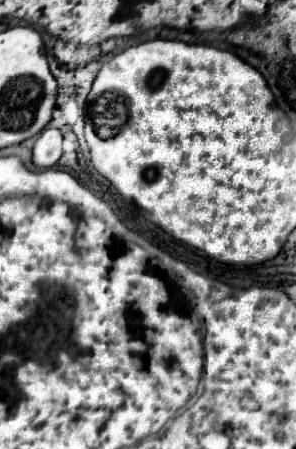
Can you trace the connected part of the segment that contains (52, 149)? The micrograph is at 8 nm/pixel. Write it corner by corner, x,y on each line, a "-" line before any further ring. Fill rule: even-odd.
45,128
45,132
39,134
35,146
33,146
33,162
39,168
51,168
61,158
61,142
63,136
55,128

